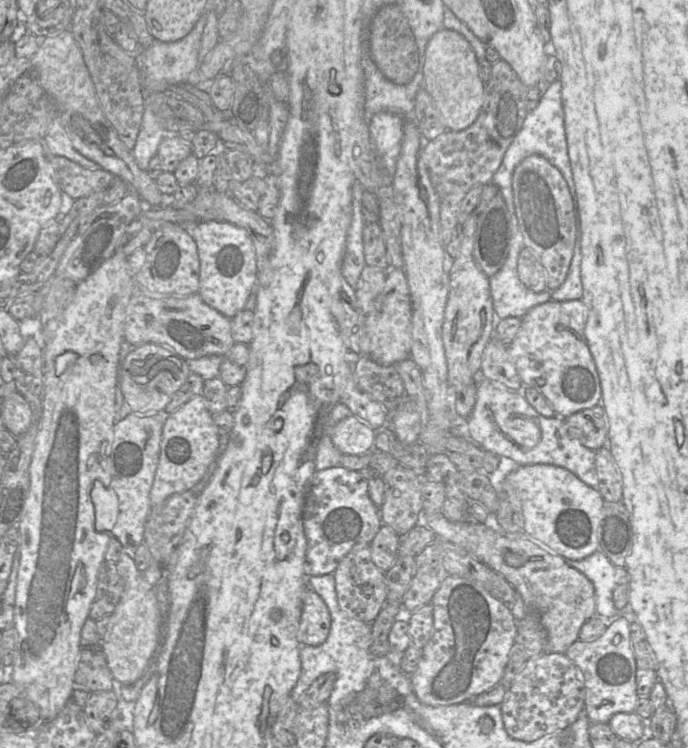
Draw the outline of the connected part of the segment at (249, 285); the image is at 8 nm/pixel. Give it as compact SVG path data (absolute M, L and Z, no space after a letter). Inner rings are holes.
M204 221L180 226L195 240L199 257L198 295L208 306L229 319L244 309L257 286L257 260L248 233L231 223Z

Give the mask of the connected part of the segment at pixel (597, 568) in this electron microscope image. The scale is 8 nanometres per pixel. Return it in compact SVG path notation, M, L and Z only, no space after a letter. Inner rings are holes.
M597 549L580 560L565 559L565 563L584 574L592 582L595 590L594 617L616 615L618 610L612 599L616 567L609 559Z

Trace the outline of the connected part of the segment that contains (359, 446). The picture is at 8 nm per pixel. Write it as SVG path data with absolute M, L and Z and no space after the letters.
M335 404L333 419L324 430L332 445L343 455L363 455L375 450L377 430L358 416L348 416L347 407Z

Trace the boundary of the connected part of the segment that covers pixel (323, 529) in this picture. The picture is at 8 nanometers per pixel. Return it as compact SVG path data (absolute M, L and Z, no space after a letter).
M334 466L311 474L303 507L307 539L307 576L334 573L341 559L359 543L371 543L383 525L380 509L369 497L368 482L359 471Z

